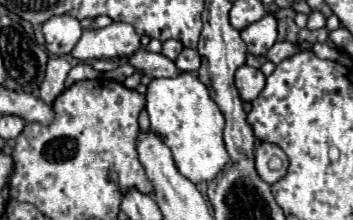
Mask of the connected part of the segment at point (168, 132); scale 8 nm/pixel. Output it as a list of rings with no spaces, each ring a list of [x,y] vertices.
[[[182,72],[176,78],[152,80],[146,92],[146,110],[150,116],[150,130],[172,150],[176,168],[190,182],[210,182],[224,168],[228,162],[228,152],[222,140],[224,114],[198,76]]]

